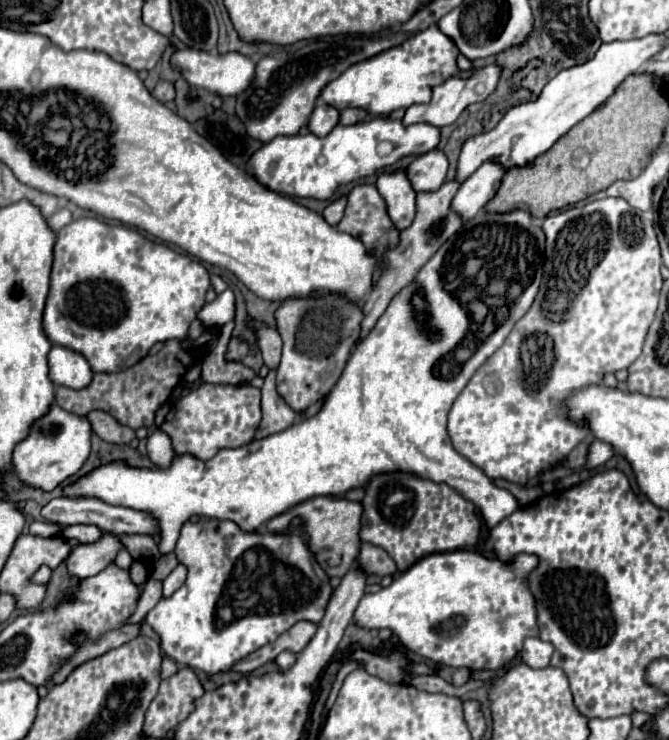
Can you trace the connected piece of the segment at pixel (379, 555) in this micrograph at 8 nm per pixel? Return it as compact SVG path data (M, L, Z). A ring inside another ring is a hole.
M362 543L358 563L366 573L372 573L372 575L386 577L396 573L396 563L390 559L390 555L382 551L382 547L376 547L370 543Z

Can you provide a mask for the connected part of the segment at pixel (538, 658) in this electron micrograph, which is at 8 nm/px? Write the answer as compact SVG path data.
M530 637L524 641L524 649L522 649L520 657L528 667L544 669L550 665L552 653L554 653L554 647L550 647L550 643L546 643L538 637Z

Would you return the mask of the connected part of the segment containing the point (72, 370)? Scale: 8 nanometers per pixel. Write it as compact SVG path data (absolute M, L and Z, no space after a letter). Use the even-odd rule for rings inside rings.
M54 345L48 353L48 367L50 367L50 379L54 385L82 389L92 379L92 369L88 361L80 353L68 347Z

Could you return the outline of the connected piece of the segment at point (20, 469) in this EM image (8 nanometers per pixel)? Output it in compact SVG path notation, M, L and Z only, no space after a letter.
M58 403L50 405L50 411L36 419L26 435L12 453L12 471L24 487L34 487L42 491L54 491L68 477L76 475L90 455L90 435L92 427L88 419L68 413L58 407Z

